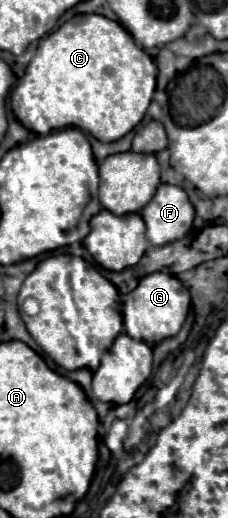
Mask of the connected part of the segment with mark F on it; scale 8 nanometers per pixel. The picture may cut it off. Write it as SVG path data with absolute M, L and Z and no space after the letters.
M161 184L153 200L141 210L141 216L147 226L147 242L151 246L165 246L189 232L195 210L183 188Z

